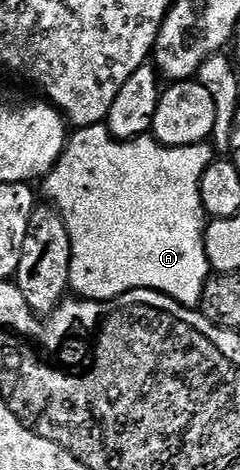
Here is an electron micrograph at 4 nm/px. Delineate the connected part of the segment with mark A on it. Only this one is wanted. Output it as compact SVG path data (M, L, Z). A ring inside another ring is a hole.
M95 127L78 128L68 138L55 168L41 183L69 233L70 290L87 301L114 301L129 291L157 291L182 307L198 308L212 274L203 244L205 212L199 192L203 172L213 162L212 148L207 145L165 147L154 137L140 137L108 141L100 151L95 151L95 133Z

